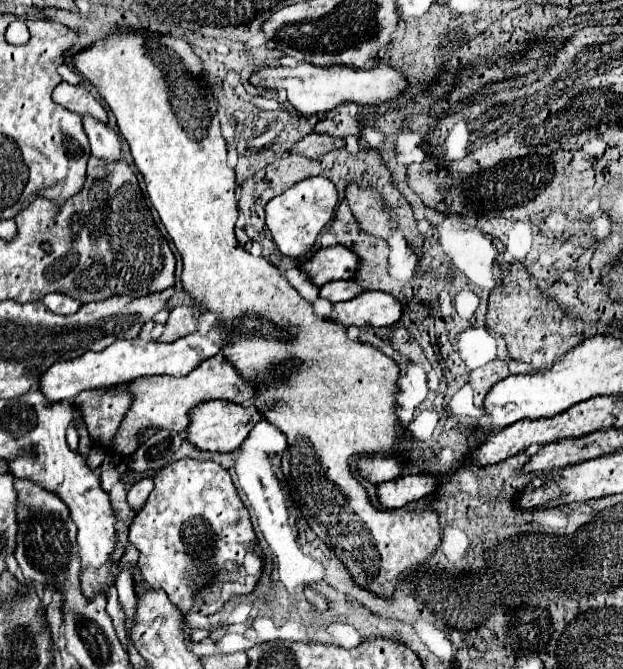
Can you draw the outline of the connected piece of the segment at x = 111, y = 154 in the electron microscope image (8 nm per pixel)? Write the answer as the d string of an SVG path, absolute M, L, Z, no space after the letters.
M83 117L83 127L91 143L91 153L103 161L121 161L121 139L117 131L109 125L95 121L93 117Z

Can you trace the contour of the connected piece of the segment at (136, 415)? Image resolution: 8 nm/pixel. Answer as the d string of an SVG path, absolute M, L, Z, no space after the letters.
M217 353L207 361L201 361L189 375L183 377L143 377L127 385L127 391L133 395L133 403L115 435L115 451L123 455L133 455L135 449L141 445L139 435L147 429L169 429L169 431L185 431L189 425L187 411L203 401L211 399L227 399L233 403L243 403L245 399L253 399L255 387L251 387L243 377L235 371L235 367Z

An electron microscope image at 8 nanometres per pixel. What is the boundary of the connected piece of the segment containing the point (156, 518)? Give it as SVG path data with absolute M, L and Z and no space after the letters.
M181 459L181 461L175 461L167 467L163 467L155 477L153 477L153 491L145 503L145 507L137 513L131 529L129 529L129 539L131 543L139 549L139 569L141 569L141 577L143 581L151 587L151 589L163 589L171 603L175 607L179 607L181 611L201 611L201 607L205 605L225 605L231 597L237 597L237 595L247 595L255 589L255 583L259 581L261 577L261 571L263 571L263 561L261 561L261 547L257 545L257 539L255 539L255 533L253 533L253 527L251 527L251 521L249 521L249 515L247 515L247 509L243 507L237 491L235 491L235 485L229 477L229 473L213 463L213 461L195 461L195 459Z

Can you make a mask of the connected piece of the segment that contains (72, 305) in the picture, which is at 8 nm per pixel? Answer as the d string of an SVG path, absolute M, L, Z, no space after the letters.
M47 293L43 297L43 303L53 311L53 313L59 313L59 315L71 315L75 313L81 303L75 301L73 297L67 297L67 295L59 295L59 293Z

